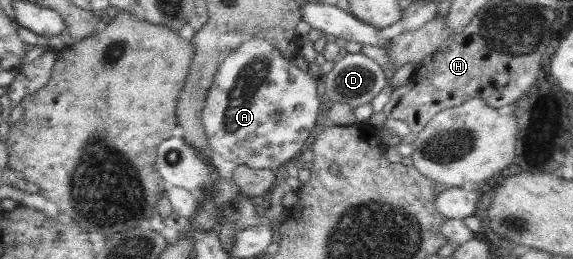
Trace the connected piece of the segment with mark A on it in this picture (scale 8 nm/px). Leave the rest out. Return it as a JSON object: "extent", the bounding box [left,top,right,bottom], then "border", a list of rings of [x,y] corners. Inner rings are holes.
{"extent":[201,38,321,171],"border":[[[248,38],[245,42],[241,43],[241,46],[237,48],[237,50],[234,50],[227,55],[227,58],[225,58],[219,65],[213,79],[213,84],[208,89],[206,103],[204,104],[201,113],[208,147],[221,155],[223,159],[229,160],[237,165],[247,166],[248,168],[253,169],[271,169],[276,171],[281,167],[281,164],[285,164],[287,160],[291,160],[293,156],[299,154],[299,150],[303,148],[305,140],[311,136],[311,132],[313,132],[313,128],[315,128],[315,122],[317,122],[317,117],[319,117],[319,107],[321,106],[321,102],[317,98],[318,79],[314,79],[308,72],[293,65],[291,61],[292,58],[286,58],[285,55],[281,54],[281,52],[270,43],[270,39],[265,38]]]}

